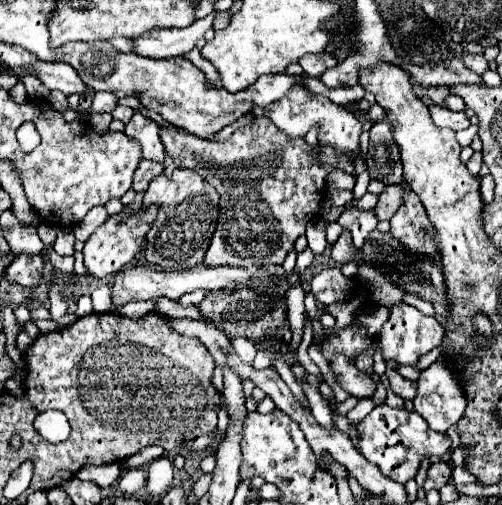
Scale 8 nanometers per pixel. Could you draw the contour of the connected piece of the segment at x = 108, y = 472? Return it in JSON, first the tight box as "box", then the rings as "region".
{"box":[77,464,121,488],"region":[[[119,464],[87,466],[87,468],[81,468],[81,470],[77,472],[77,478],[79,478],[79,480],[95,482],[99,488],[107,488],[107,486],[111,486],[119,476],[121,476],[121,468],[119,468]]]}

